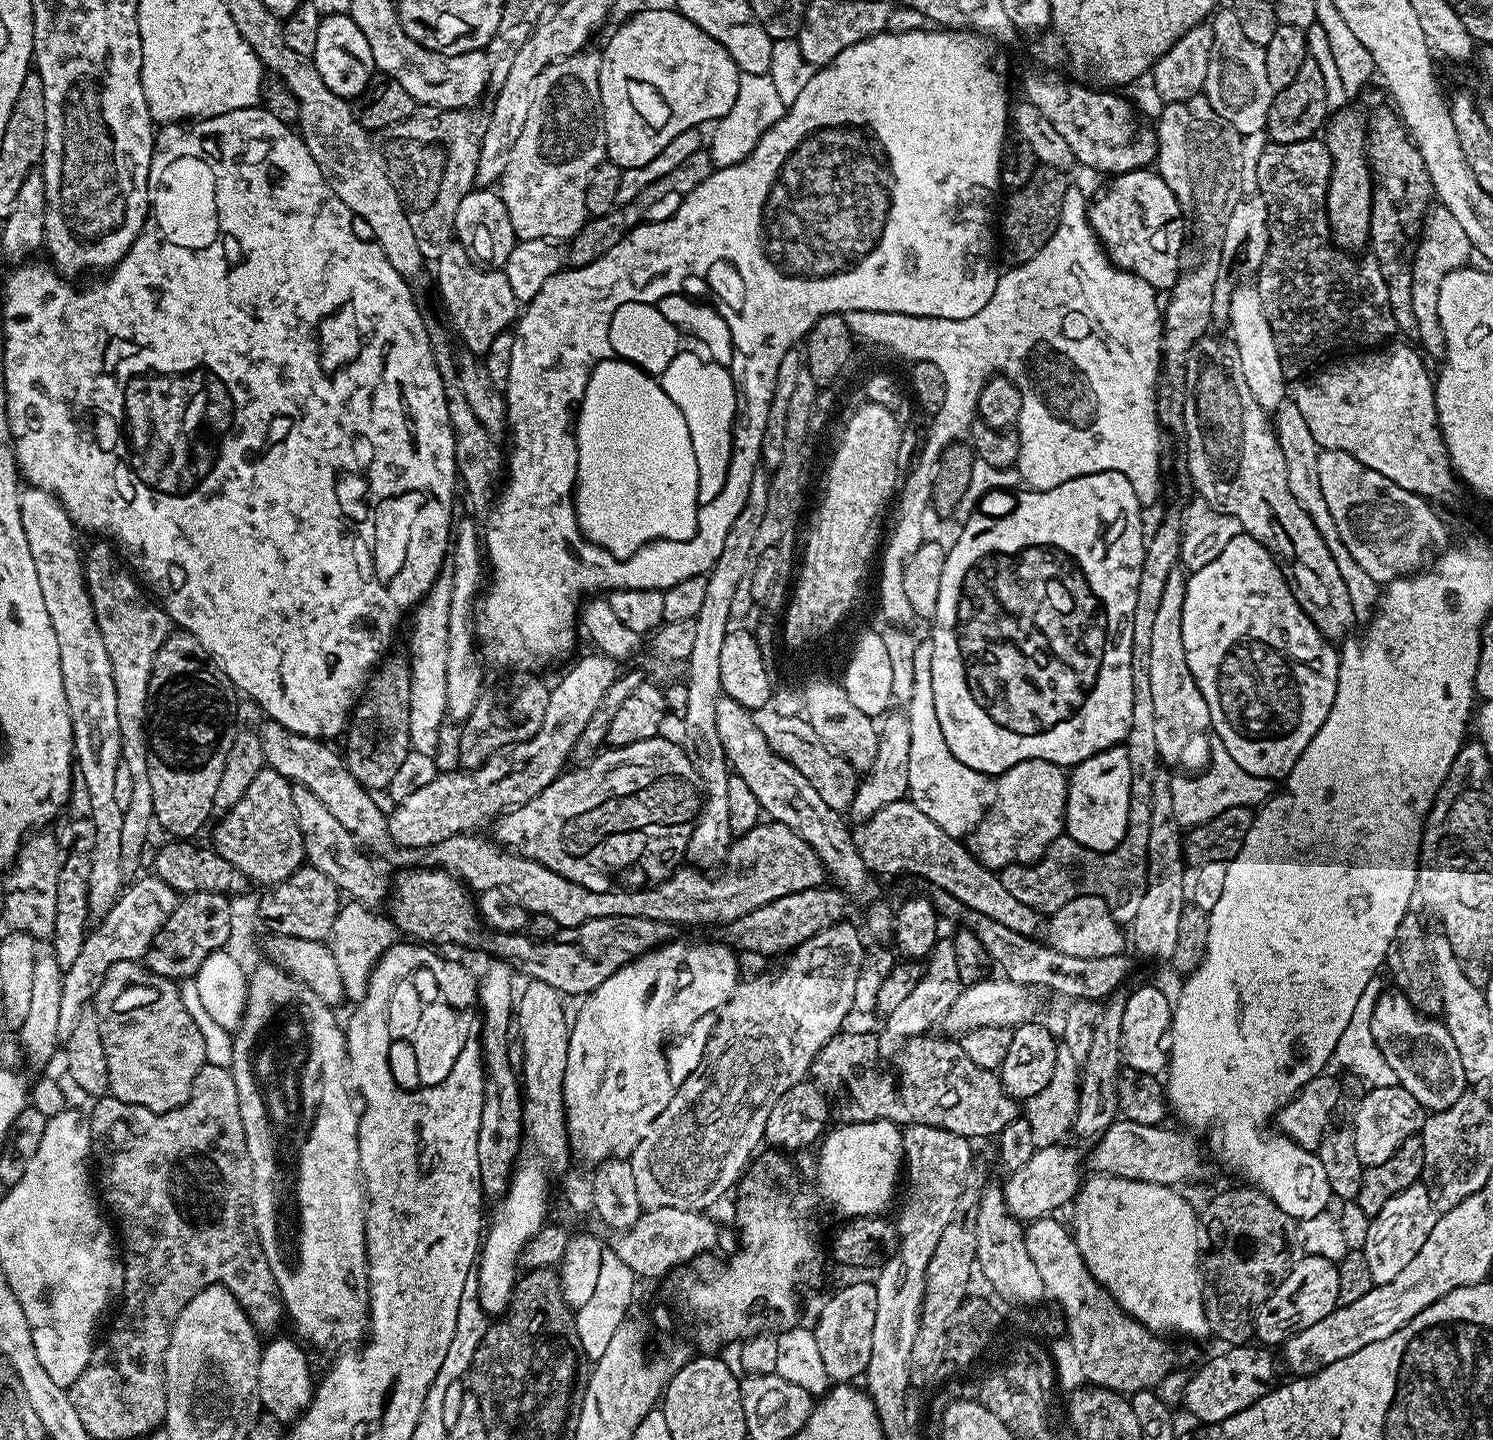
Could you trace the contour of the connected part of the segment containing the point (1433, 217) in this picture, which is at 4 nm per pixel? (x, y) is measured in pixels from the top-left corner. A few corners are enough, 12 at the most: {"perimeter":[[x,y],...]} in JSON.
{"perimeter":[[1424,218],[1412,255],[1410,306],[1429,357],[1444,355],[1438,290],[1473,255],[1458,218]]}

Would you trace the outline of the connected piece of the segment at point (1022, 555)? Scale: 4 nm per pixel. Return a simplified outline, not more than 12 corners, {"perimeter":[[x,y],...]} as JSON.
{"perimeter":[[1126,474],[990,491],[930,621],[950,754],[1125,743]]}

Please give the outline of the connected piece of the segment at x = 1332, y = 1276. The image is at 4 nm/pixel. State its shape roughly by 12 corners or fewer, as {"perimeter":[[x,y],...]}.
{"perimeter":[[1301,1255],[1260,1303],[1254,1336],[1283,1345],[1338,1306],[1337,1261]]}

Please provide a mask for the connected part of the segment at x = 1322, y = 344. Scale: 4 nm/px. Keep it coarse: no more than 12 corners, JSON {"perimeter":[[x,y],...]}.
{"perimeter":[[1320,138],[1265,143],[1254,286],[1282,374],[1398,332],[1368,254],[1344,268]]}

